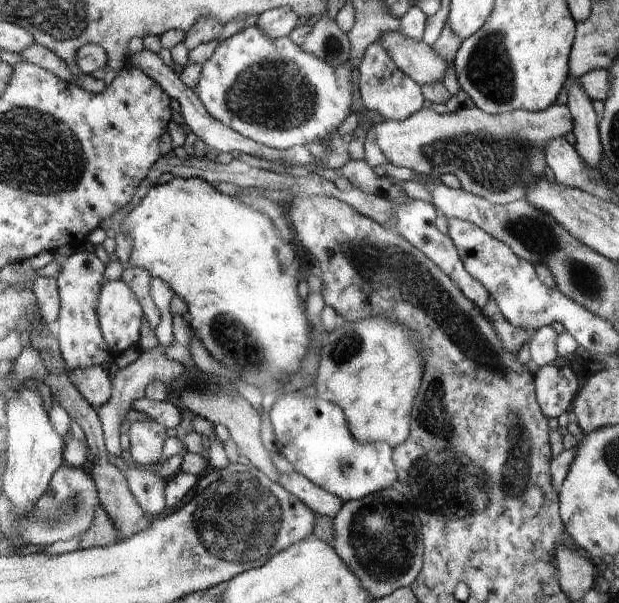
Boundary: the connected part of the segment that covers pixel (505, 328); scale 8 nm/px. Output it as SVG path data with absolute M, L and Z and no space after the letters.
M489 296L481 311L484 312L485 319L489 319L489 323L496 329L497 335L501 337L501 343L504 344L505 351L517 353L525 343L530 342L534 331L523 329L523 327L513 327L500 312L493 297Z

